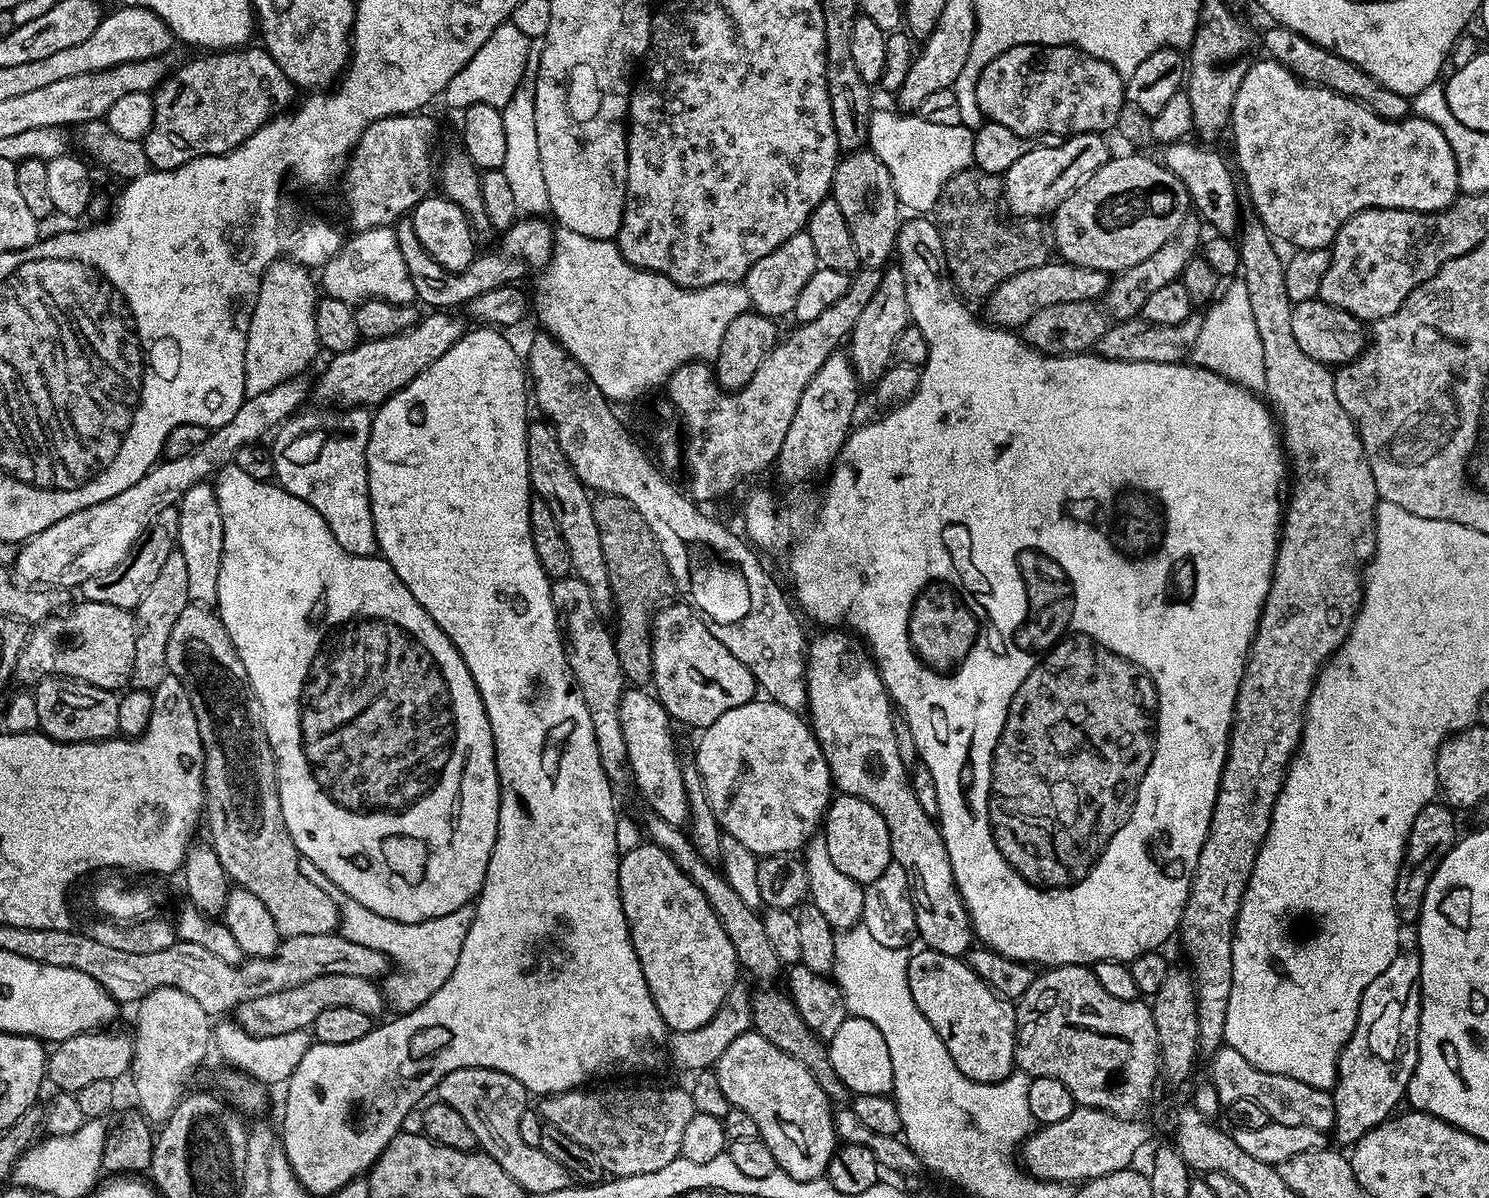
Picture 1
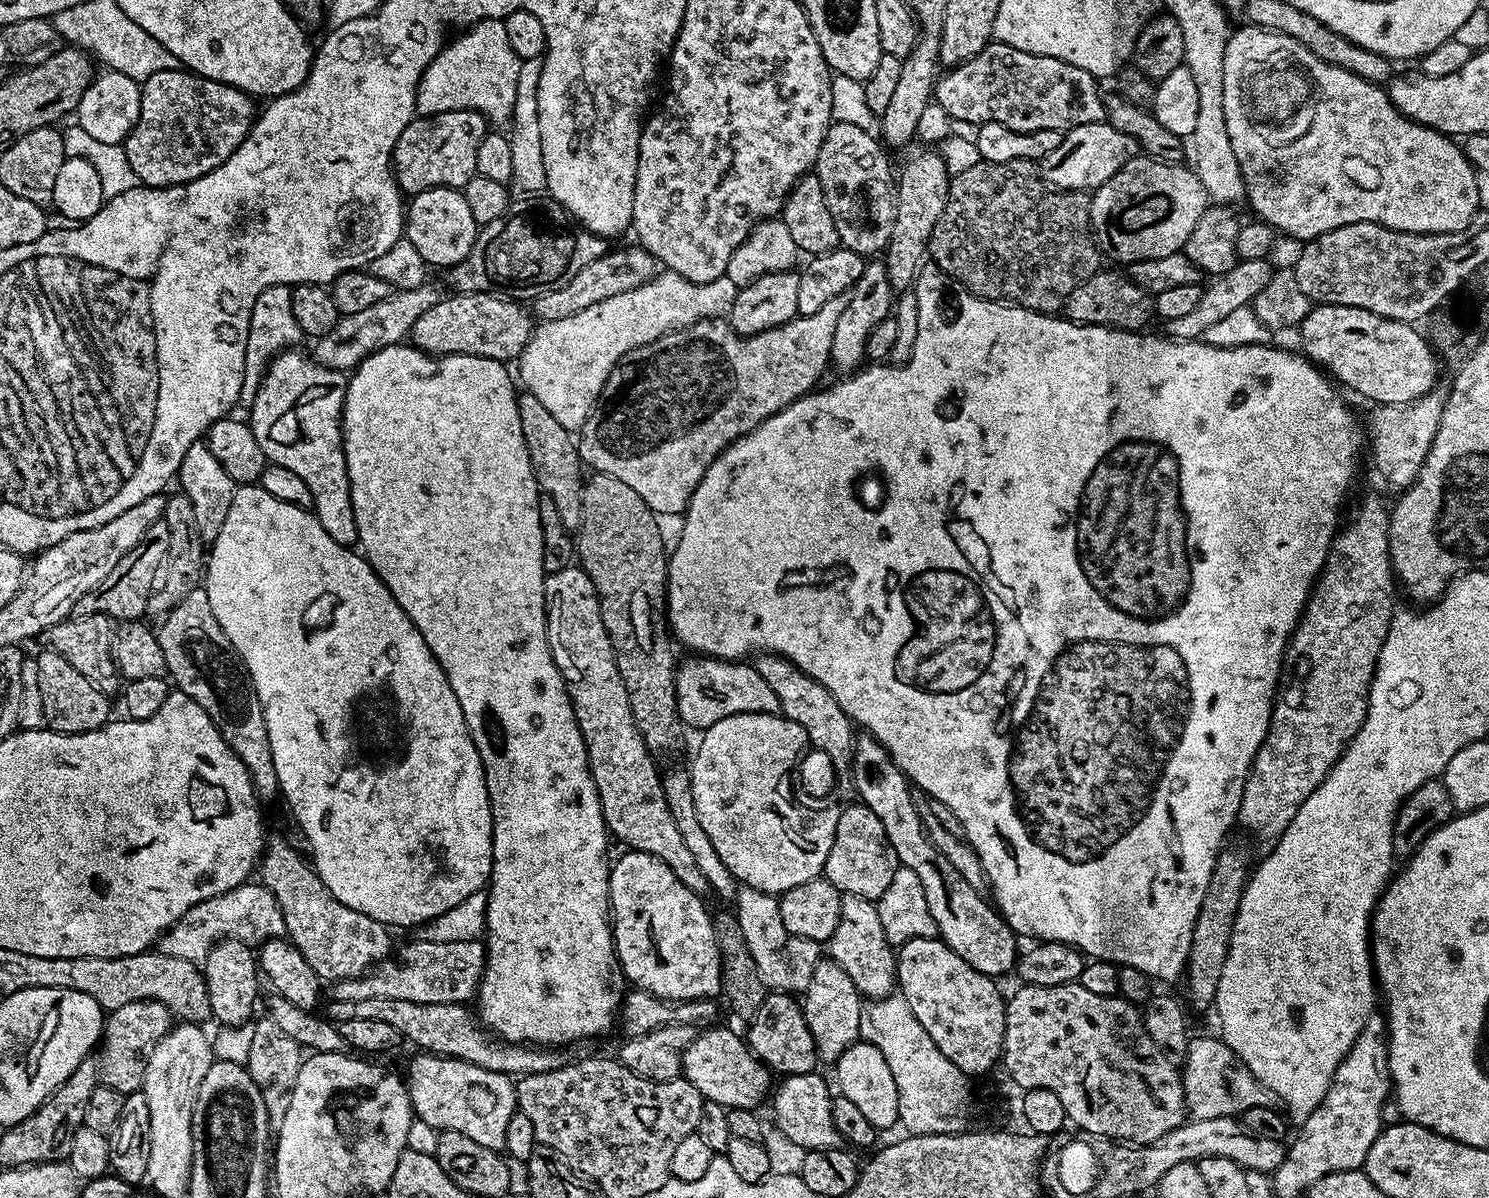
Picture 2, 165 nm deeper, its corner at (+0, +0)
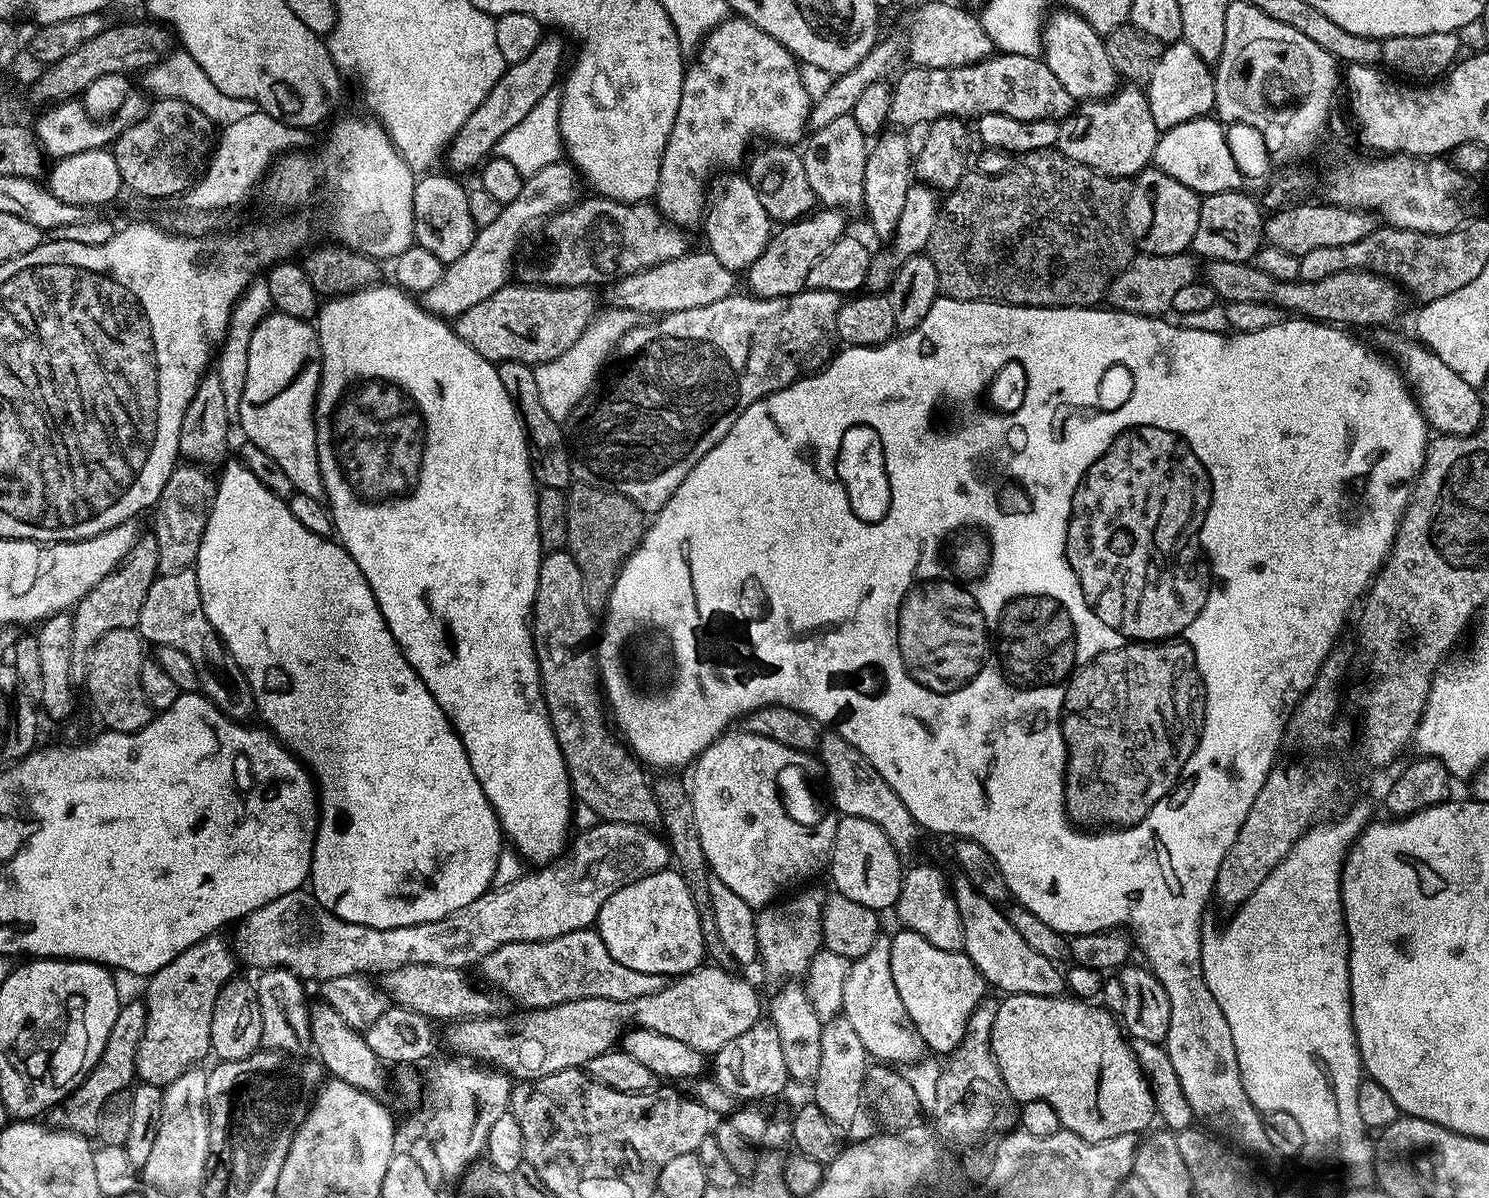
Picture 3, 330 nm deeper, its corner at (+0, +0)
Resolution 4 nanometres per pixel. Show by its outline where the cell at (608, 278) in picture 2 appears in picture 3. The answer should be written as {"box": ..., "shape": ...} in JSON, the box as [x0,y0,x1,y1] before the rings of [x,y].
{"box":[607,250,737,314],"shape":[[[689,250],[682,258],[674,258],[638,274],[630,274],[621,280],[612,281],[607,289],[607,303],[611,307],[625,308],[637,314],[667,314],[678,310],[694,310],[698,306],[710,306],[710,302],[718,302],[733,295],[737,291],[736,280],[737,273],[722,266],[722,262],[718,262],[712,252]]]}

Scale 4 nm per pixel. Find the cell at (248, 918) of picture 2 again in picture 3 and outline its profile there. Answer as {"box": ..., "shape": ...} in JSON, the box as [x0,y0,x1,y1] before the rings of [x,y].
{"box":[234,822,670,984],"shape":[[[599,822],[592,829],[580,832],[576,836],[577,840],[575,837],[571,841],[570,851],[559,862],[537,867],[532,873],[521,875],[519,880],[505,888],[491,887],[474,902],[470,902],[470,906],[438,922],[398,926],[394,930],[374,930],[368,926],[358,926],[357,923],[348,923],[330,914],[309,891],[292,891],[268,902],[266,906],[260,906],[237,925],[234,950],[243,965],[246,963],[256,968],[255,970],[284,967],[306,982],[316,979],[320,984],[330,978],[372,974],[368,972],[393,972],[411,964],[468,970],[471,964],[472,967],[479,965],[486,954],[498,950],[498,946],[506,946],[512,942],[553,940],[583,928],[592,928],[610,894],[622,890],[622,886],[630,886],[630,882],[638,882],[638,878],[658,874],[669,867],[670,853],[665,837],[660,834],[655,836],[652,831],[651,827],[642,824]]]}

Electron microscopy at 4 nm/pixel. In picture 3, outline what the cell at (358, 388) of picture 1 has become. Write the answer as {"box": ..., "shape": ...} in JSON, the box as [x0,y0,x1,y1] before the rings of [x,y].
{"box":[454,282,596,366],"shape":[[[509,282],[490,298],[478,302],[478,306],[470,306],[470,310],[455,317],[454,327],[458,338],[482,358],[493,362],[517,360],[533,366],[545,364],[566,354],[596,319],[596,292],[592,286],[545,288],[543,284]]]}

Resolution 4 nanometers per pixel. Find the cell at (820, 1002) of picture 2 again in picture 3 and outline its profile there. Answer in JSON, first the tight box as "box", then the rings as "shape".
{"box":[811,1018,870,1130],"shape":[[[843,1018],[827,1021],[821,1027],[822,1054],[818,1057],[818,1070],[815,1080],[811,1081],[811,1099],[826,1114],[828,1121],[837,1129],[843,1130],[847,1124],[852,1124],[862,1112],[862,1097],[864,1094],[864,1076],[870,1067],[870,1057],[866,1046],[862,1046],[862,1038],[854,1034],[854,1026]]]}

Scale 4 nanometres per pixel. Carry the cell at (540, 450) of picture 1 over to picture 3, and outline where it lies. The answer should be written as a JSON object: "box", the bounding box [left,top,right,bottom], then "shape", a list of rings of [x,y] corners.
{"box":[496,360,574,489],"shape":[[[501,360],[496,364],[496,369],[498,378],[502,378],[502,386],[506,386],[510,398],[516,403],[516,412],[520,415],[520,423],[523,424],[528,437],[528,459],[532,462],[532,479],[540,488],[567,489],[573,483],[574,477],[566,432],[561,421],[550,418],[550,414],[546,414],[542,407],[538,381],[534,379],[535,367],[517,360]]]}

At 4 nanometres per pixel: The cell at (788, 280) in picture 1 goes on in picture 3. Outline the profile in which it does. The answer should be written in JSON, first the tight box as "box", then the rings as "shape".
{"box":[702,174,774,274],"shape":[[[740,174],[729,175],[732,177],[725,182],[724,189],[713,200],[711,197],[710,203],[706,208],[706,215],[702,221],[702,229],[704,228],[705,234],[708,235],[707,251],[712,252],[714,258],[718,258],[718,262],[722,262],[722,266],[726,266],[731,272],[740,274],[754,262],[758,262],[758,258],[762,258],[762,252],[766,250],[772,240],[774,221],[768,216],[765,207],[762,206],[756,184],[747,175],[736,175]]]}

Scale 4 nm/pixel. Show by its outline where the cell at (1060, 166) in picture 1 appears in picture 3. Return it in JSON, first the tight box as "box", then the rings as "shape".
{"box":[1058,86,1161,178],"shape":[[[1124,86],[1108,99],[1081,103],[1060,124],[1058,151],[1066,158],[1082,162],[1107,176],[1132,178],[1153,163],[1156,149],[1152,146],[1152,140],[1158,143],[1161,135],[1148,109],[1145,89]]]}

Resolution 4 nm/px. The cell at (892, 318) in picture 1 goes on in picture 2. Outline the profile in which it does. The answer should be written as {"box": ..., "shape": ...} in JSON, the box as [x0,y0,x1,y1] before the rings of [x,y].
{"box":[884,150,951,293],"shape":[[[922,150],[918,156],[910,159],[897,175],[896,210],[893,233],[884,251],[887,273],[890,274],[890,286],[893,293],[907,292],[913,287],[923,258],[927,255],[930,234],[934,223],[938,222],[945,209],[951,177],[944,157],[936,150]]]}

